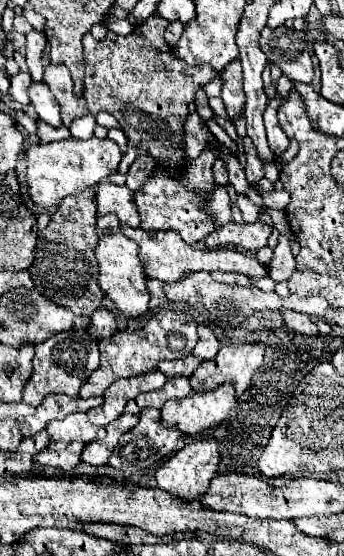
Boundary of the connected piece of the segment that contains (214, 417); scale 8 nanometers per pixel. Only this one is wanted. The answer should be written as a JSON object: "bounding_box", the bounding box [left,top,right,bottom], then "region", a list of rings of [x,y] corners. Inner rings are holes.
{"bounding_box":[161,383,237,433],"region":[[[225,383],[209,393],[191,393],[185,399],[171,399],[163,405],[161,417],[165,425],[175,425],[181,433],[201,433],[229,417],[237,397],[233,385]]]}

